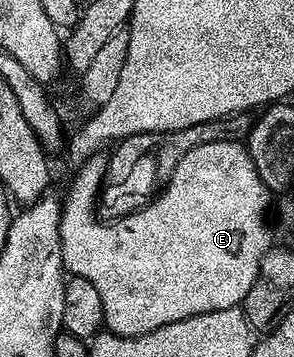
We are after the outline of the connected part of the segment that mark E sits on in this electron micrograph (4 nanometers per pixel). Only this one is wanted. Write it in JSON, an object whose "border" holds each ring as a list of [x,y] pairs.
{"border":[[[236,140],[198,144],[194,148],[190,148],[190,152],[186,152],[186,156],[182,156],[182,160],[178,160],[178,168],[174,168],[174,172],[168,177],[168,181],[163,183],[162,189],[148,205],[141,206],[140,209],[132,214],[124,215],[123,218],[99,222],[96,219],[96,210],[98,214],[98,199],[109,164],[109,159],[104,157],[103,153],[93,154],[92,157],[87,158],[82,163],[77,169],[80,171],[77,172],[76,179],[68,186],[68,195],[63,195],[60,208],[60,247],[62,248],[65,271],[77,278],[88,278],[90,284],[94,284],[94,288],[98,288],[98,296],[102,296],[104,326],[111,333],[120,334],[124,338],[137,338],[143,334],[154,332],[166,324],[186,320],[190,316],[198,316],[206,312],[218,312],[219,310],[237,309],[243,303],[247,293],[250,292],[250,288],[259,274],[263,257],[266,256],[269,247],[274,242],[272,230],[268,227],[268,197],[270,197],[270,191],[267,184],[262,180],[262,176],[258,176],[258,168],[254,168],[254,160],[248,155],[247,149]]]}

